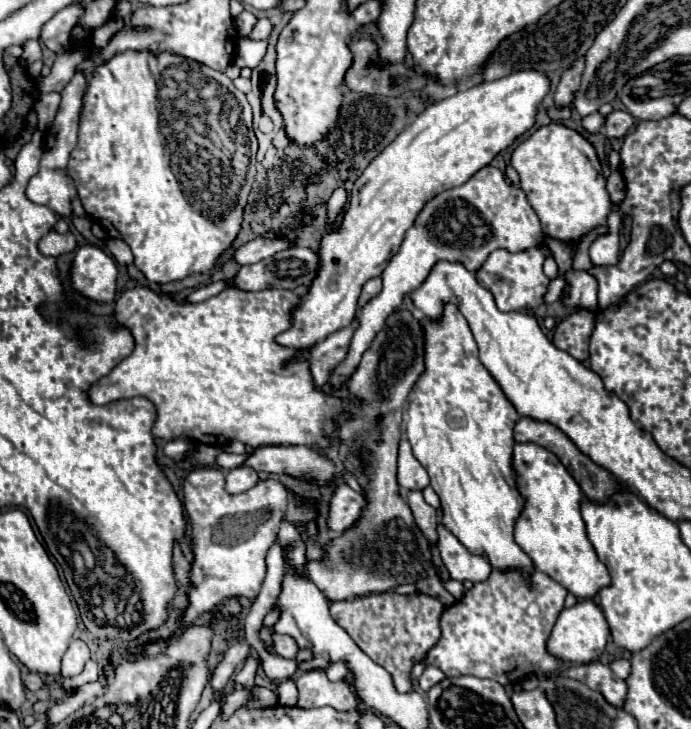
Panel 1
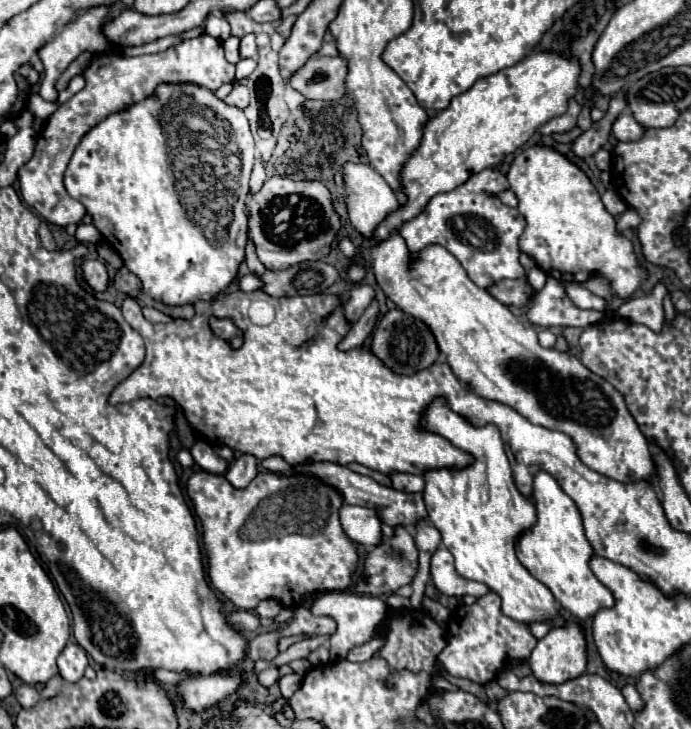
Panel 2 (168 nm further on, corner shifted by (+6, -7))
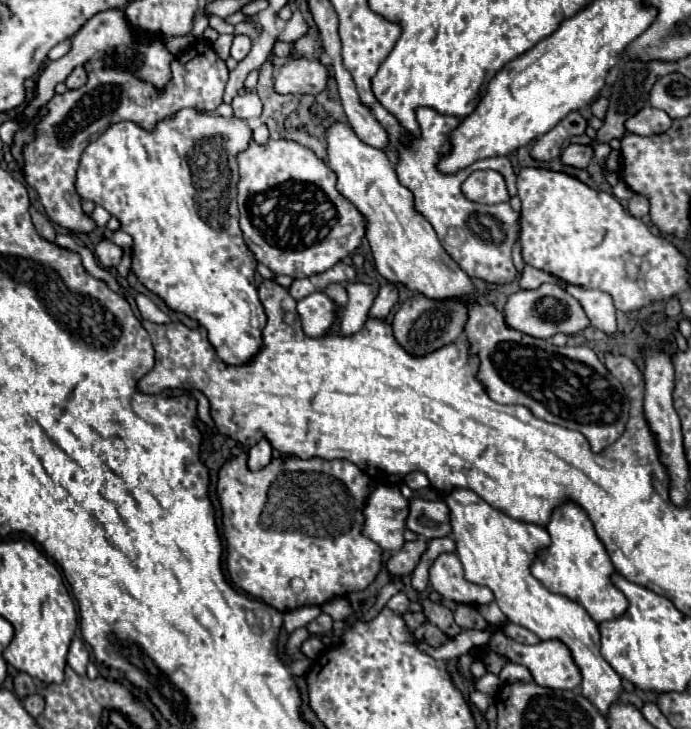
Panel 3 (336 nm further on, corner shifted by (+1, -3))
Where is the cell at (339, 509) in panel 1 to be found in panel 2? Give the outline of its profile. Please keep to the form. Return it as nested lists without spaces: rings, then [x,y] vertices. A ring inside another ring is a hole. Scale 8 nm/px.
[[[344,505],[340,511],[342,529],[346,535],[366,547],[376,547],[382,543],[382,519],[376,509]]]

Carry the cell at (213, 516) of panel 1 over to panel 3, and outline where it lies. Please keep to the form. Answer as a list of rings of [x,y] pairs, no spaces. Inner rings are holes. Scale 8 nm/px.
[[[239,447],[221,467],[217,497],[223,511],[227,541],[227,571],[231,581],[247,595],[265,601],[277,611],[293,611],[307,605],[323,605],[333,597],[343,597],[365,589],[381,569],[383,549],[363,537],[363,505],[369,495],[369,475],[349,461],[325,459],[273,459],[259,471],[247,469],[247,453]],[[291,579],[303,579],[303,587],[291,587]]]

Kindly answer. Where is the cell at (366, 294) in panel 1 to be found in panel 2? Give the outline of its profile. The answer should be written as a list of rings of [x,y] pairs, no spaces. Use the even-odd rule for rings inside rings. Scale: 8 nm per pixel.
[[[354,285],[346,299],[346,319],[350,323],[356,323],[364,313],[364,309],[372,303],[372,299],[374,299],[374,289],[370,285]]]

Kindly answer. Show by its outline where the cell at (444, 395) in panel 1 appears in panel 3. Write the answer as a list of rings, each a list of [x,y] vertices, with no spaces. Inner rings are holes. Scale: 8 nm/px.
[[[455,489],[445,497],[451,511],[451,535],[457,545],[457,555],[465,571],[465,579],[477,585],[487,585],[495,593],[495,603],[505,613],[505,617],[533,631],[539,639],[559,639],[563,641],[581,671],[583,695],[591,699],[601,713],[607,713],[609,705],[619,699],[621,677],[599,653],[599,629],[597,623],[587,615],[587,611],[565,595],[551,593],[539,579],[529,571],[539,547],[549,545],[549,533],[543,525],[517,521],[503,511],[491,507],[487,501],[479,499],[471,489]]]

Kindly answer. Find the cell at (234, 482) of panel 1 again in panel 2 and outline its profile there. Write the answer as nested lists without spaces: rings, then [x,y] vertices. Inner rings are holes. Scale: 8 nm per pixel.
[[[250,453],[238,455],[238,457],[232,461],[230,469],[226,471],[226,479],[228,479],[234,487],[238,487],[238,489],[248,487],[248,483],[250,483],[256,475],[258,475],[258,459],[256,459],[254,455],[250,455]]]

